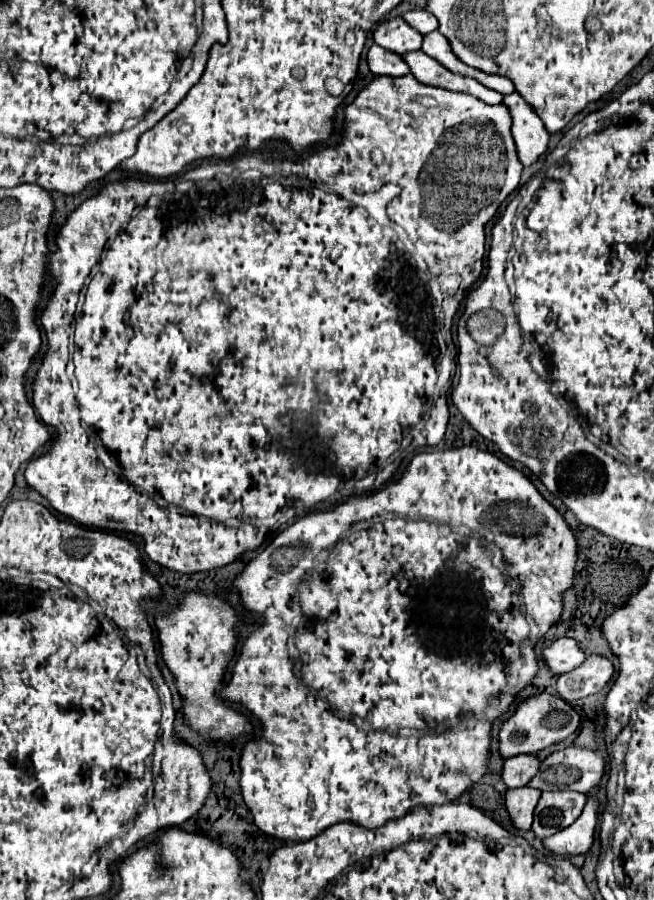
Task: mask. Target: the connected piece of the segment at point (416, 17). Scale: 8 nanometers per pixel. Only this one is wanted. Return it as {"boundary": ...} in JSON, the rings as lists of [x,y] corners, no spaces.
{"boundary":[[[421,9],[421,11],[407,11],[407,13],[403,13],[403,19],[413,27],[413,29],[417,29],[419,33],[431,33],[431,31],[435,31],[437,27],[439,27],[439,21],[435,19],[435,15],[431,15],[431,13],[427,13],[425,9]]]}

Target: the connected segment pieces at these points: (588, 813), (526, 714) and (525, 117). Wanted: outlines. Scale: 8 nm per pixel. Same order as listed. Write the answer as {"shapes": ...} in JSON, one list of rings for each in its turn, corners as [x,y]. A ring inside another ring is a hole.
{"shapes":[[[[589,797],[581,817],[571,827],[543,839],[545,847],[551,849],[555,855],[565,855],[565,857],[575,853],[587,853],[589,847],[593,845],[595,827],[599,819],[599,807],[601,807],[599,801],[595,797]]],[[[549,693],[533,695],[517,707],[513,717],[503,721],[503,725],[499,729],[499,751],[505,759],[519,755],[519,753],[539,753],[539,751],[567,739],[569,735],[577,733],[581,727],[581,721],[583,721],[581,711],[577,711],[565,699],[561,699],[557,695],[549,695]]],[[[513,91],[511,95],[505,95],[503,103],[511,107],[511,117],[513,117],[511,133],[519,151],[519,159],[527,167],[535,163],[539,155],[545,153],[551,135],[545,129],[539,115],[535,115],[535,109],[517,91]]]]}

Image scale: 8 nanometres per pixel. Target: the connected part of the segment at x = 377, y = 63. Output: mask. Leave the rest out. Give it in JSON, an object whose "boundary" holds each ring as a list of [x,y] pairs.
{"boundary":[[[371,45],[369,53],[367,53],[367,61],[369,61],[369,69],[375,75],[391,75],[391,77],[401,77],[407,75],[411,69],[407,67],[407,63],[403,63],[403,57],[383,49],[379,45]]]}

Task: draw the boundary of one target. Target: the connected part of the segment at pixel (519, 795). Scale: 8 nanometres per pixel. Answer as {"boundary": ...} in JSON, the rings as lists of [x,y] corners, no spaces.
{"boundary":[[[517,787],[505,793],[505,805],[517,829],[531,829],[533,811],[539,797],[541,797],[541,791],[533,787]]]}

